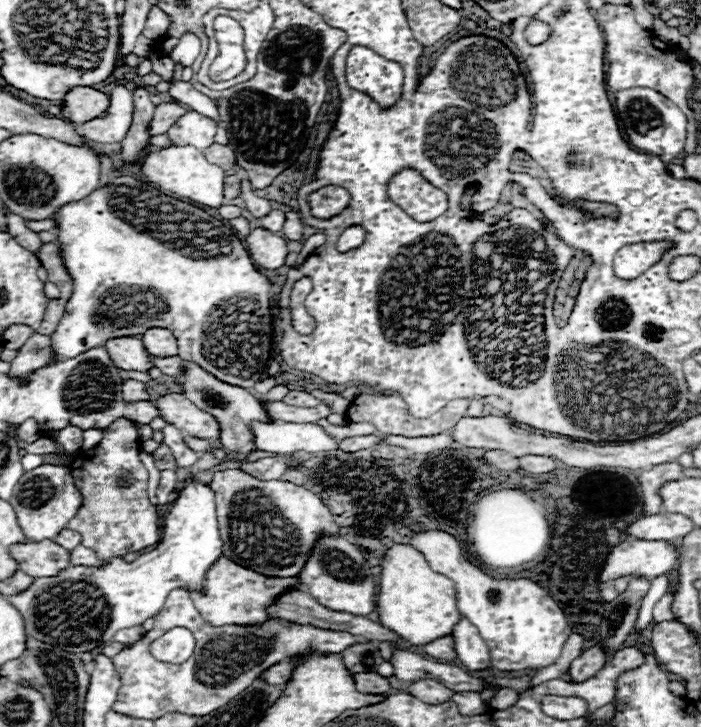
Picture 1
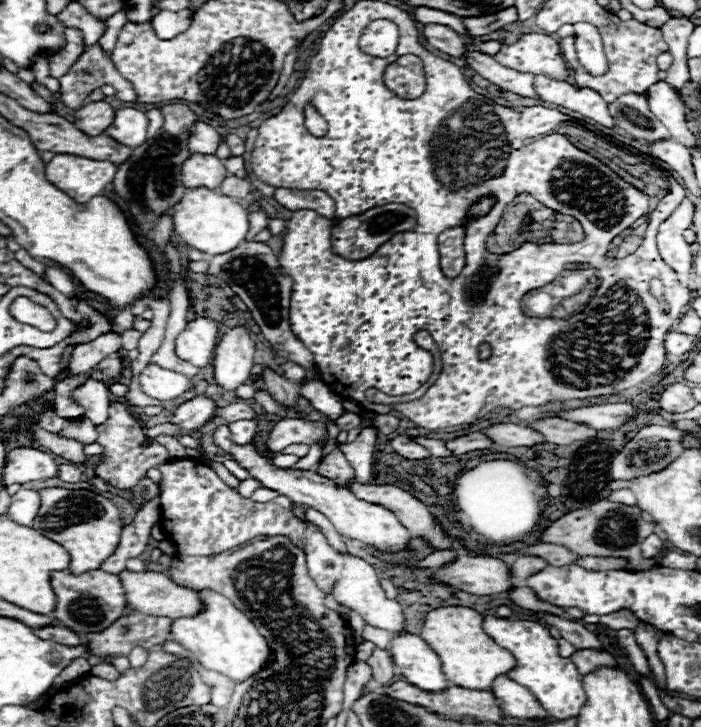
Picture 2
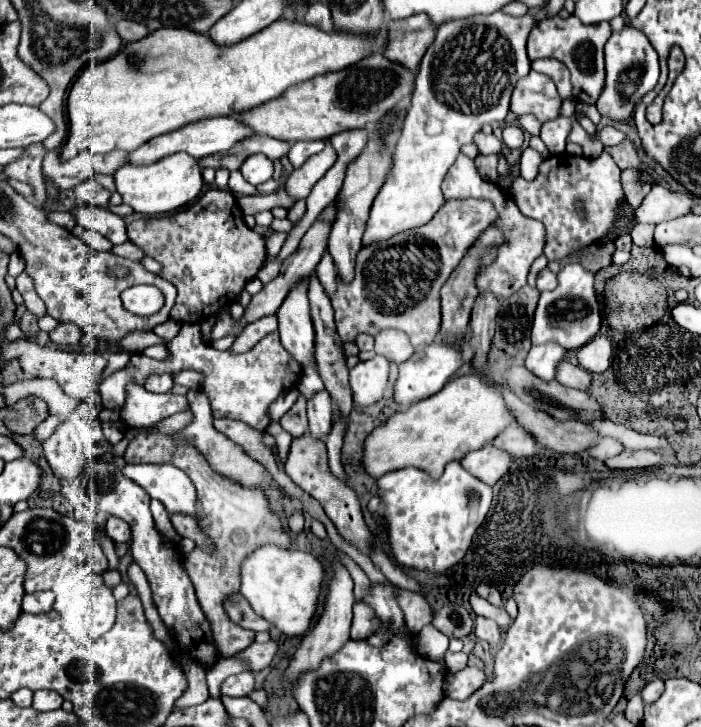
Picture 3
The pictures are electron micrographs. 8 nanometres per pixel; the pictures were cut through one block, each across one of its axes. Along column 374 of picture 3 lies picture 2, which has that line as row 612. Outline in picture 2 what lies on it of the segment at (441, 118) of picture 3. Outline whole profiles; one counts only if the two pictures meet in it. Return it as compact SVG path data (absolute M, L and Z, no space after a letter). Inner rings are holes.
M198 590L202 598L202 610L192 618L172 620L172 640L190 650L206 670L222 672L234 682L256 674L268 660L270 648L258 628L240 612L230 598L214 590Z

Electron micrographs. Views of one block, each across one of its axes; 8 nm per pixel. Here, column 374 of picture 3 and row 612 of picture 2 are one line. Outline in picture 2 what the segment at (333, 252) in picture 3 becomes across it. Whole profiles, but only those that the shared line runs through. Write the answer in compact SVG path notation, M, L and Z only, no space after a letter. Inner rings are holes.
M124 570L124 574L118 574L118 576L120 576L120 582L124 586L128 606L132 606L134 610L138 610L142 614L168 616L168 618L174 620L174 618L194 616L200 610L200 598L194 590L188 590L184 586L174 584L168 576L164 576L160 572L152 572L152 570L130 572L130 570Z

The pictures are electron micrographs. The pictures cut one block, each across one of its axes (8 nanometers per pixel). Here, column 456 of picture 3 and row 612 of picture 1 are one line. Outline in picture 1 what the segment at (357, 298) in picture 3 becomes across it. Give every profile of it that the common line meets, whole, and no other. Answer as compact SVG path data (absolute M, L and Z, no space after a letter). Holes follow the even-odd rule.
M218 558L206 572L204 578L204 594L190 594L196 610L200 610L202 618L212 626L224 624L256 624L268 620L266 606L270 606L276 596L286 592L288 588L296 588L296 578L264 578L254 570L244 570L244 566L236 566L228 558Z

